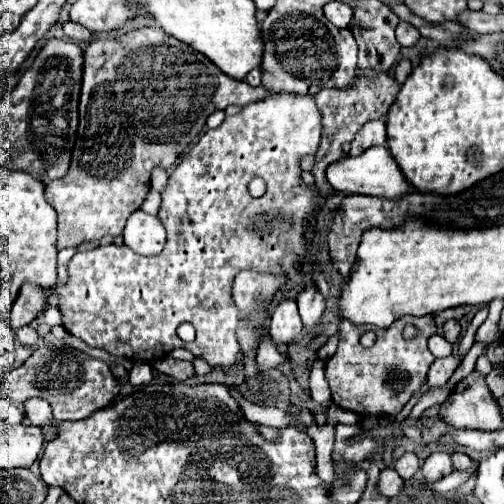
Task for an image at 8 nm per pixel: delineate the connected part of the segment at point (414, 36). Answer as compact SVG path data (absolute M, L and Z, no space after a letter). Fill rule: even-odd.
M402 21L400 27L396 27L396 37L398 37L398 43L402 47L412 47L420 39L420 33L412 25L408 25L408 23Z

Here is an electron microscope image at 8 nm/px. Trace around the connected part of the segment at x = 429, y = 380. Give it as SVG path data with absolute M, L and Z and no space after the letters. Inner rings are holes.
M448 355L448 357L442 357L442 359L436 359L434 363L432 363L432 367L430 367L430 371L428 371L428 377L426 377L426 385L420 389L420 391L416 391L416 395L424 395L428 389L432 389L432 387L442 387L450 377L452 377L452 373L458 369L458 365L460 365L460 357L456 355Z

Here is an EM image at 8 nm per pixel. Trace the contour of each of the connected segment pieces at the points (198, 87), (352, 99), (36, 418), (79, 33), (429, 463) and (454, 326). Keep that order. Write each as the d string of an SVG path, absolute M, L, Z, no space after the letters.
M144 27L138 31L128 31L126 35L118 37L118 39L96 39L92 41L86 51L84 51L84 63L82 63L82 91L80 91L80 139L74 145L72 151L72 165L66 177L52 181L50 185L46 185L46 201L56 209L58 213L58 249L64 247L78 247L84 241L96 241L102 239L104 235L122 235L126 219L130 217L132 211L140 209L146 193L148 193L148 181L150 181L150 171L156 165L162 165L164 169L172 167L174 161L182 155L182 151L196 141L196 137L200 135L200 131L206 125L206 119L216 111L216 109L226 109L228 105L248 105L254 101L260 101L264 97L268 97L270 93L264 91L264 87L250 87L246 81L236 81L228 75L224 75L216 65L212 65L212 61L208 57L204 57L202 53L194 51L192 47L188 47L186 43L180 43L178 39L170 37L168 33L164 33L160 27Z
M380 73L376 79L366 79L366 77L356 77L356 83L348 89L324 89L316 93L316 107L320 109L322 115L322 141L316 151L316 165L312 167L314 175L314 185L320 197L328 199L334 195L334 189L328 185L324 169L332 163L344 157L342 153L342 143L350 143L358 129L372 121L372 119L382 119L386 117L390 105L394 103L396 95L400 91L400 83L394 83L394 79L388 73Z
M28 399L24 403L24 411L26 411L26 417L30 419L30 423L36 427L54 423L54 421L48 421L48 419L52 419L52 411L50 411L50 405L44 403L42 399Z
M72 21L62 25L62 29L64 29L64 35L68 39L72 39L72 41L90 41L90 37L92 37L92 33L86 27L80 27L80 25L72 23Z
M432 453L422 465L424 483L434 483L448 473L452 473L452 461L448 453Z
M446 321L444 327L442 327L442 333L444 333L444 339L450 341L450 343L456 343L461 337L461 326L458 321Z

